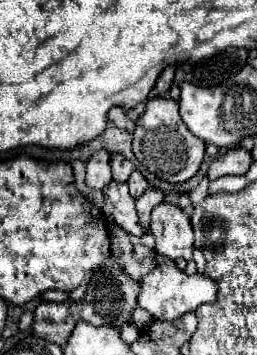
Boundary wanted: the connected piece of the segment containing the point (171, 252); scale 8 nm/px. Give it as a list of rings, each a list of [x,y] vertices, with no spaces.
[[[161,202],[151,212],[149,230],[155,236],[155,252],[171,260],[191,260],[193,254],[193,228],[191,218],[177,206]]]

